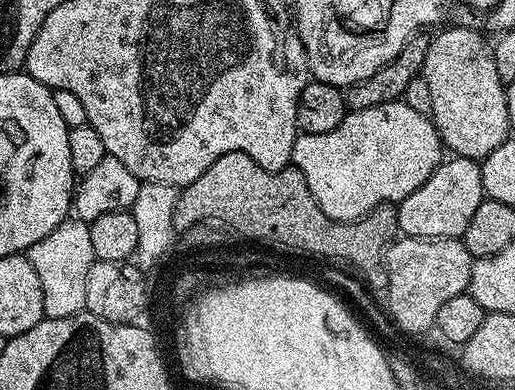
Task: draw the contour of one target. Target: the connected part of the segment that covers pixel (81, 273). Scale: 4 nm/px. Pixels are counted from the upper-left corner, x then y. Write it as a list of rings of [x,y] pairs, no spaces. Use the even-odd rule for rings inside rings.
[[[78,219],[65,220],[43,241],[29,247],[27,258],[41,282],[46,318],[76,315],[86,308],[88,273],[96,261],[88,224]]]

